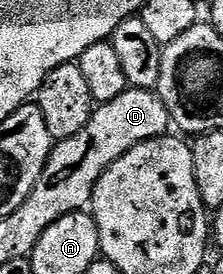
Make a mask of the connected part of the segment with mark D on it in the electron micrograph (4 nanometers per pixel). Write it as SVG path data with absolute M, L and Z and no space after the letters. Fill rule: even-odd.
M130 88L114 100L99 103L93 109L90 120L86 124L86 128L82 128L82 132L69 138L61 138L53 145L52 155L48 158L48 163L38 184L34 184L30 196L26 196L25 202L32 202L32 242L38 244L42 232L46 232L46 228L50 228L50 224L57 222L62 216L73 214L76 210L84 210L91 203L92 193L98 180L117 160L126 156L126 152L130 152L138 144L148 142L152 138L165 137L169 130L168 109L156 90Z

